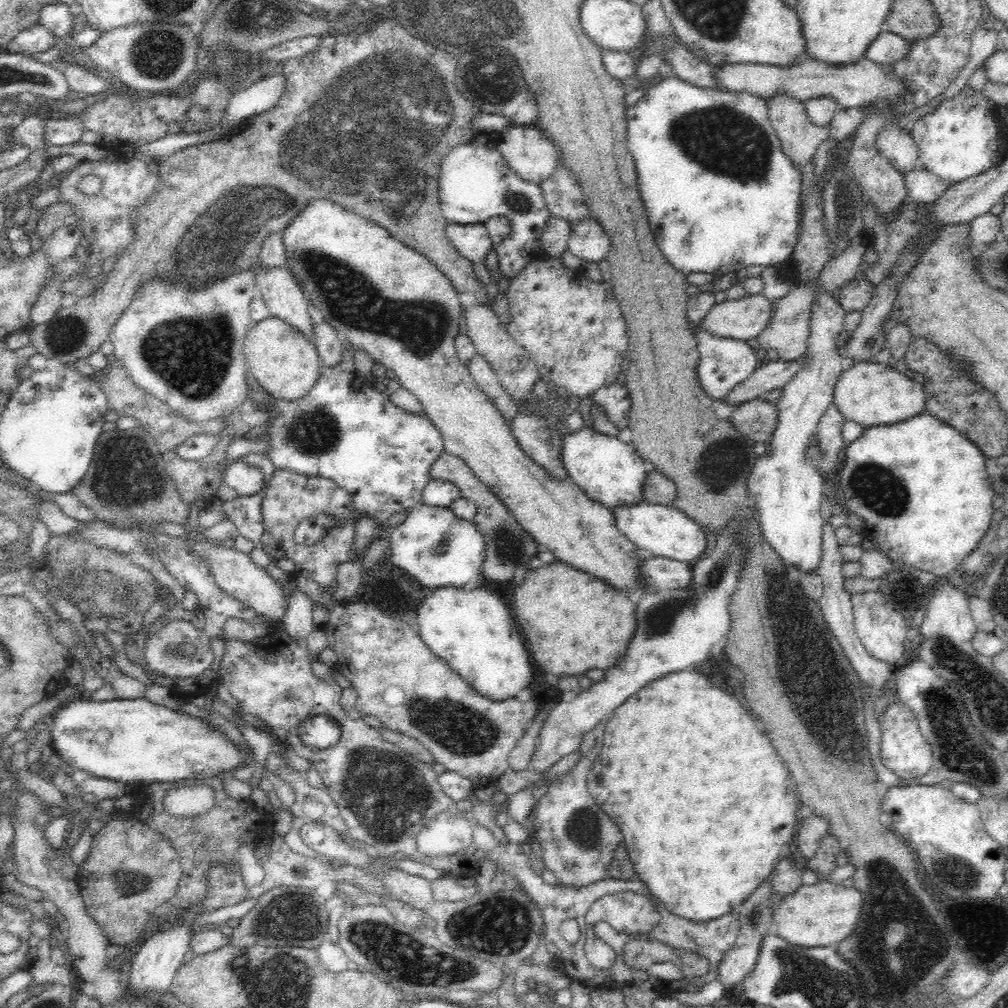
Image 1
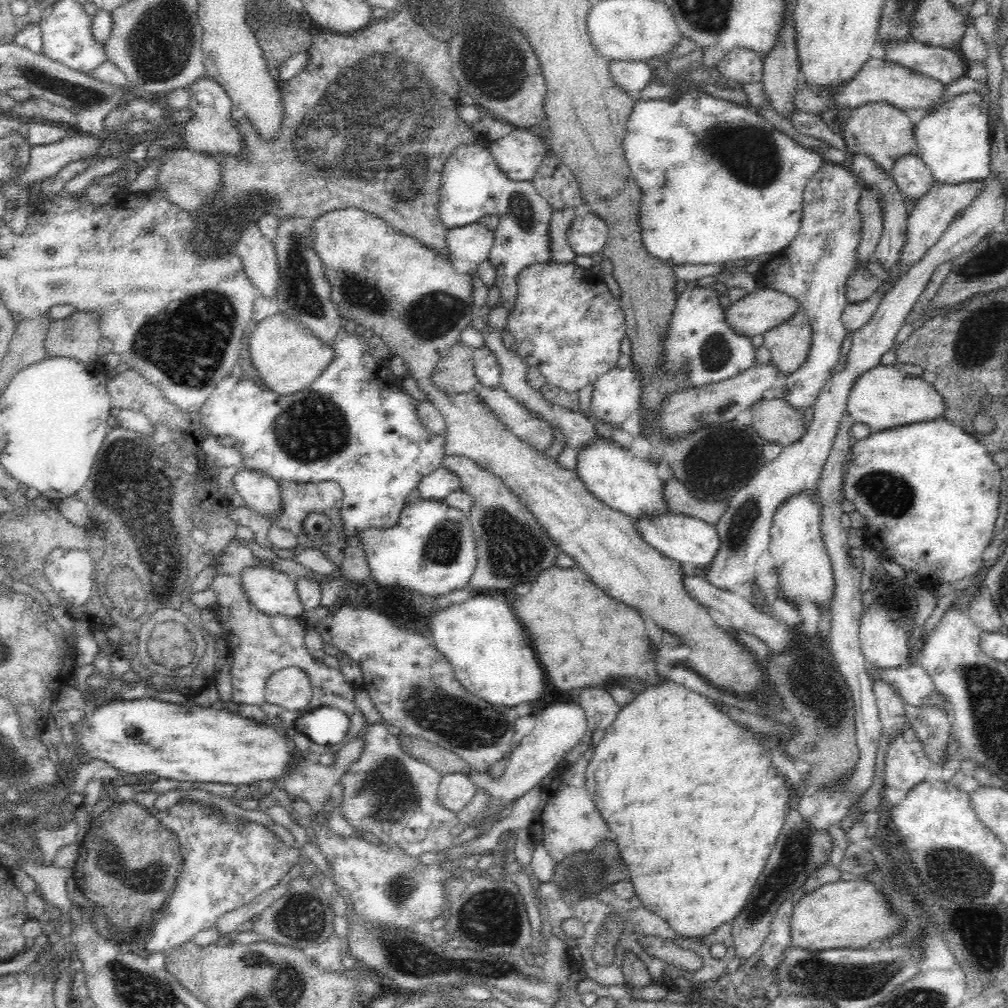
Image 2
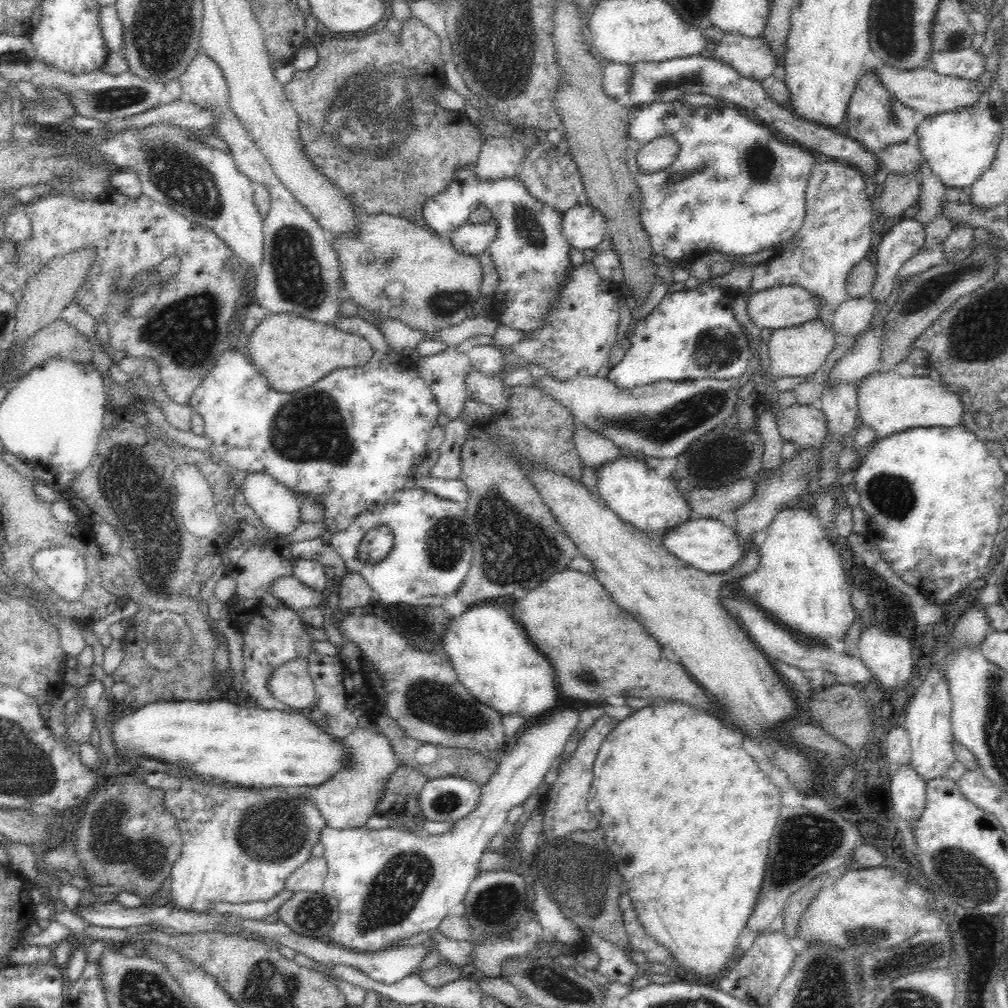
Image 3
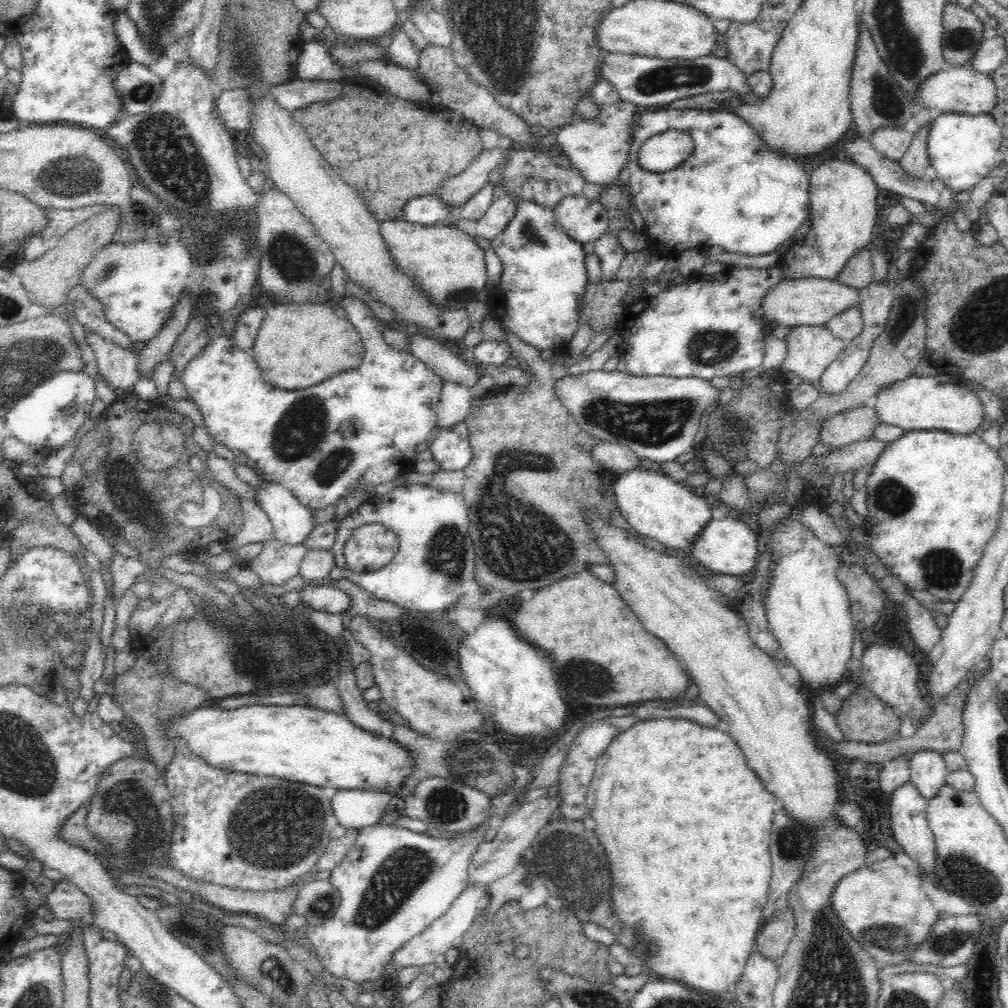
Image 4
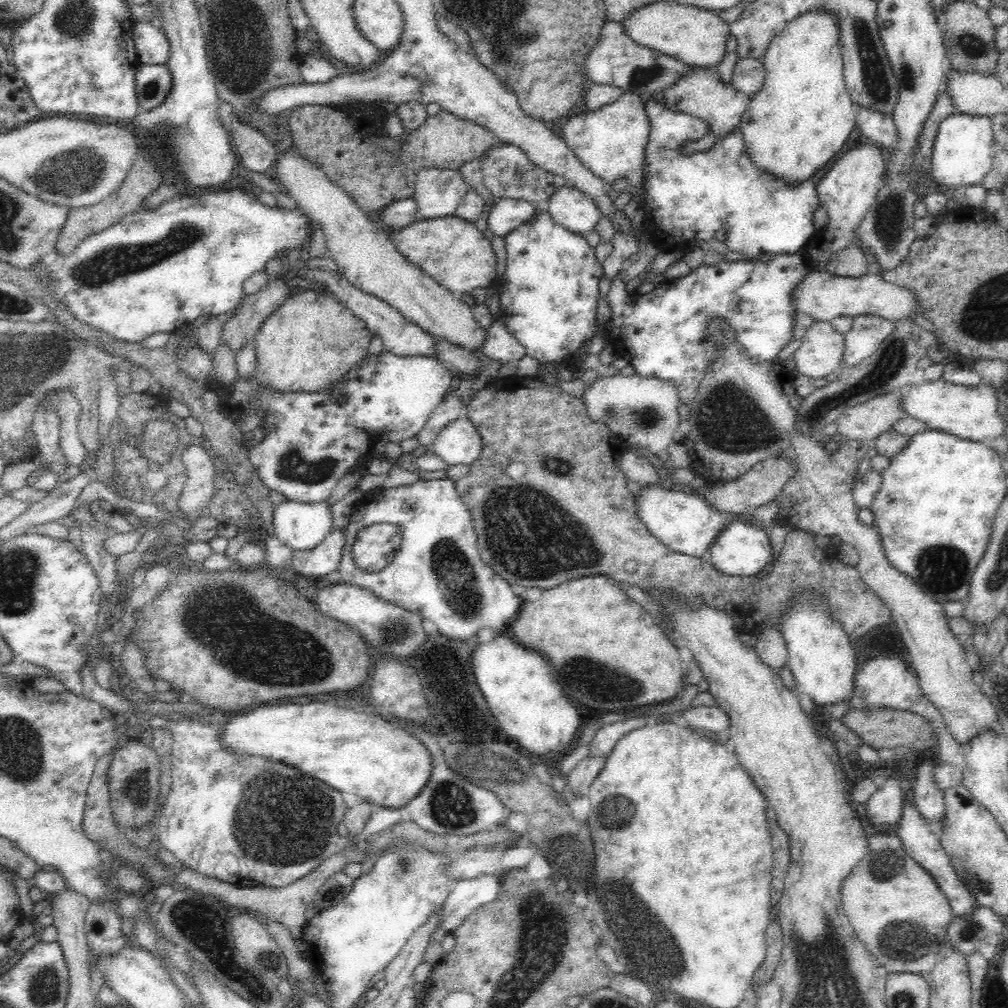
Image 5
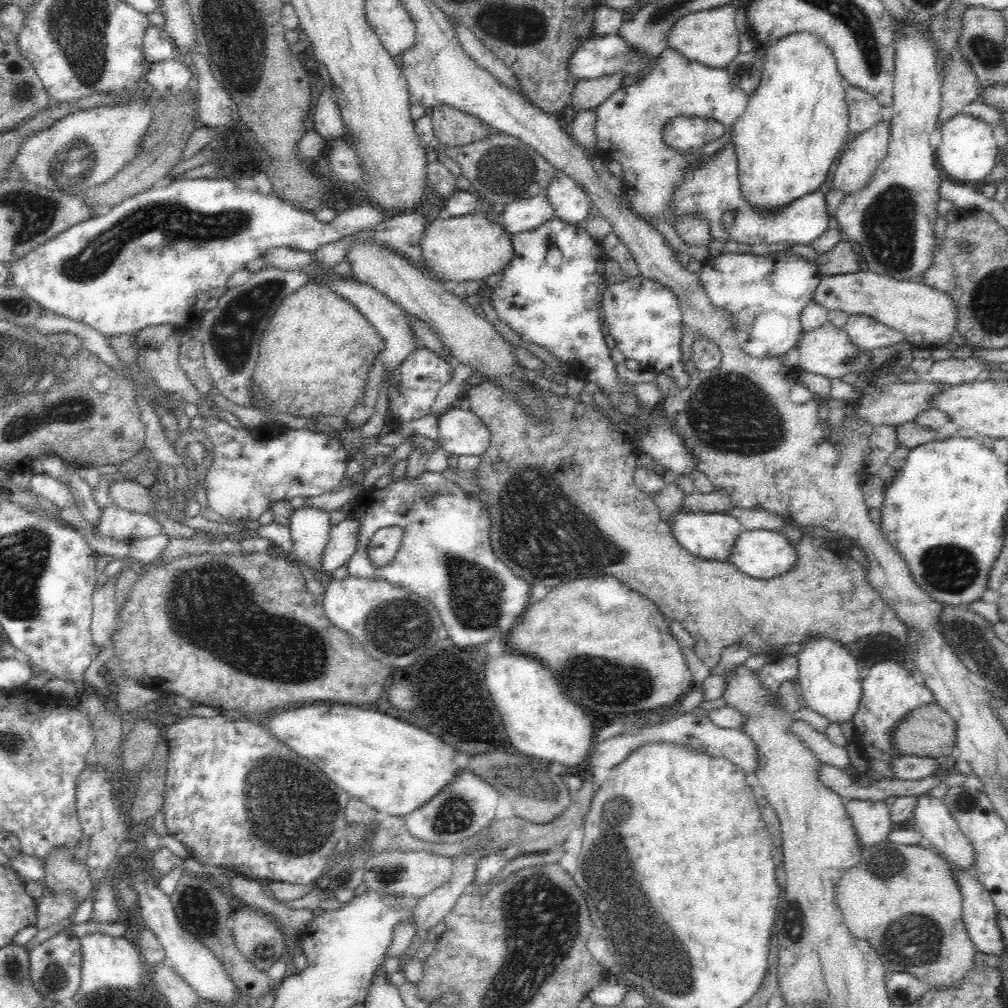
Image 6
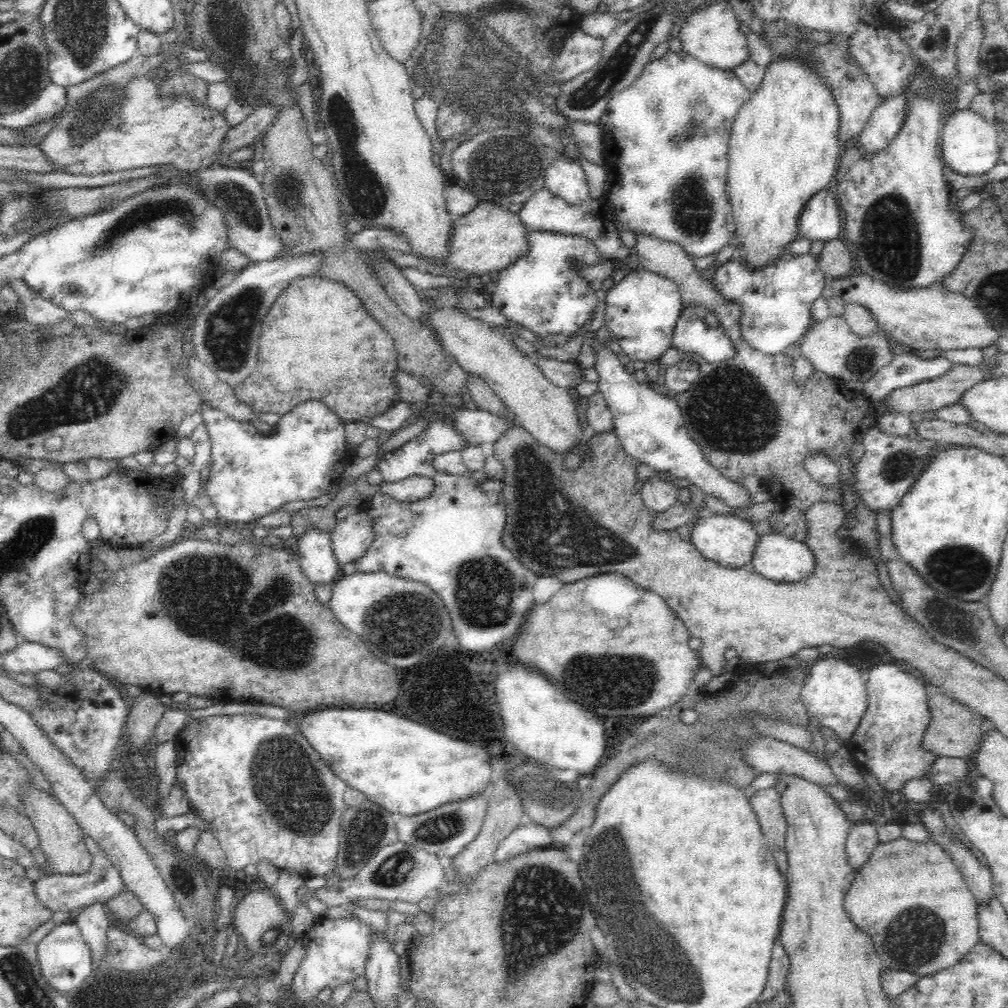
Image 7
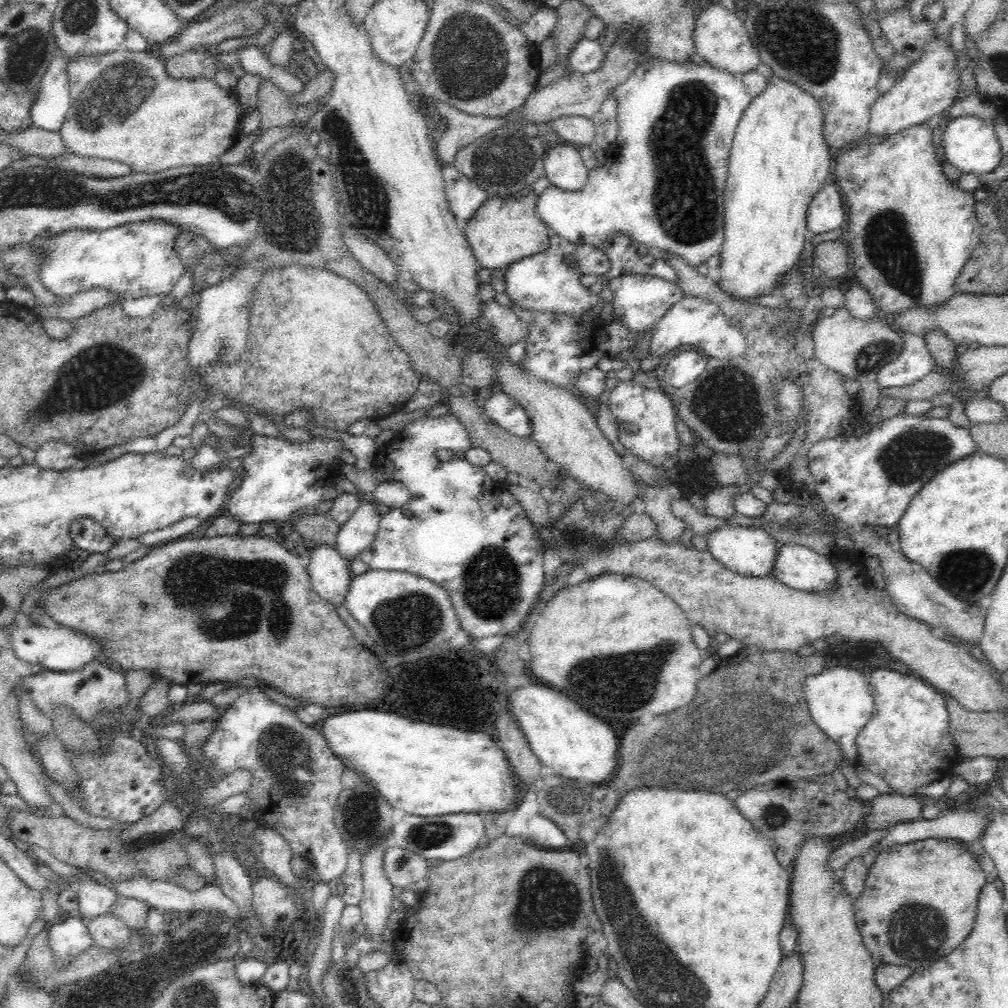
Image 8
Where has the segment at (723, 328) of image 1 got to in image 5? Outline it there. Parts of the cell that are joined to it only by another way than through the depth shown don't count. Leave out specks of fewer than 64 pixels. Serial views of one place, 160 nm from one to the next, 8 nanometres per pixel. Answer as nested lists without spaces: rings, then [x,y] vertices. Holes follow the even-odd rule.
[[[810,270],[792,290],[792,305],[796,314],[802,313],[815,321],[831,321],[837,316],[860,314],[883,316],[893,323],[902,318],[912,318],[918,308],[918,299],[904,285],[898,287],[886,282],[879,273],[868,273],[859,277],[836,276],[828,271]]]

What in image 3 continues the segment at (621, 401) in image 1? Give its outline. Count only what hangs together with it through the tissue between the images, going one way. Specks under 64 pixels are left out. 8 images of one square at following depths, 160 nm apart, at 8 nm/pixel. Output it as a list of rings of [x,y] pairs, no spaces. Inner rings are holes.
[[[702,285],[667,292],[629,335],[630,349],[606,377],[619,390],[634,390],[660,380],[678,382],[698,379],[737,379],[746,374],[752,360],[751,348],[730,306],[737,290],[717,292]]]

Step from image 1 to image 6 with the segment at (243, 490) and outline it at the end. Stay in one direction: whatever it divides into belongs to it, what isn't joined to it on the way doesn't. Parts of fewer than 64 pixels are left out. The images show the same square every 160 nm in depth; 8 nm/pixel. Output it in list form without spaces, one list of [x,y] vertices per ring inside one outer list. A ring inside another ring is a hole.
[[[308,506],[296,508],[288,522],[293,552],[307,566],[320,568],[320,556],[331,533],[330,511]]]

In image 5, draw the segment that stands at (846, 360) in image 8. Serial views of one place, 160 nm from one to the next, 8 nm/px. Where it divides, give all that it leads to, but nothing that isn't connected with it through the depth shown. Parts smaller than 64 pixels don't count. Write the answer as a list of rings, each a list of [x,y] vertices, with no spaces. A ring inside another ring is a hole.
[[[814,321],[800,339],[800,347],[792,354],[796,362],[795,377],[803,375],[808,379],[824,379],[831,372],[843,369],[845,335],[832,329],[831,321]]]

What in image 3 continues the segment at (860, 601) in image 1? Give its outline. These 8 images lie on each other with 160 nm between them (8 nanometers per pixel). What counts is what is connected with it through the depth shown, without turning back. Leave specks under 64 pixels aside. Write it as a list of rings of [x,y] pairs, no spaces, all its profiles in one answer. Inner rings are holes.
[[[870,624],[864,632],[862,632],[857,643],[859,657],[868,666],[869,671],[875,678],[876,684],[885,690],[894,690],[894,688],[902,688],[906,686],[906,682],[912,676],[914,662],[912,662],[912,646],[904,636],[898,634],[886,634],[888,630]]]

